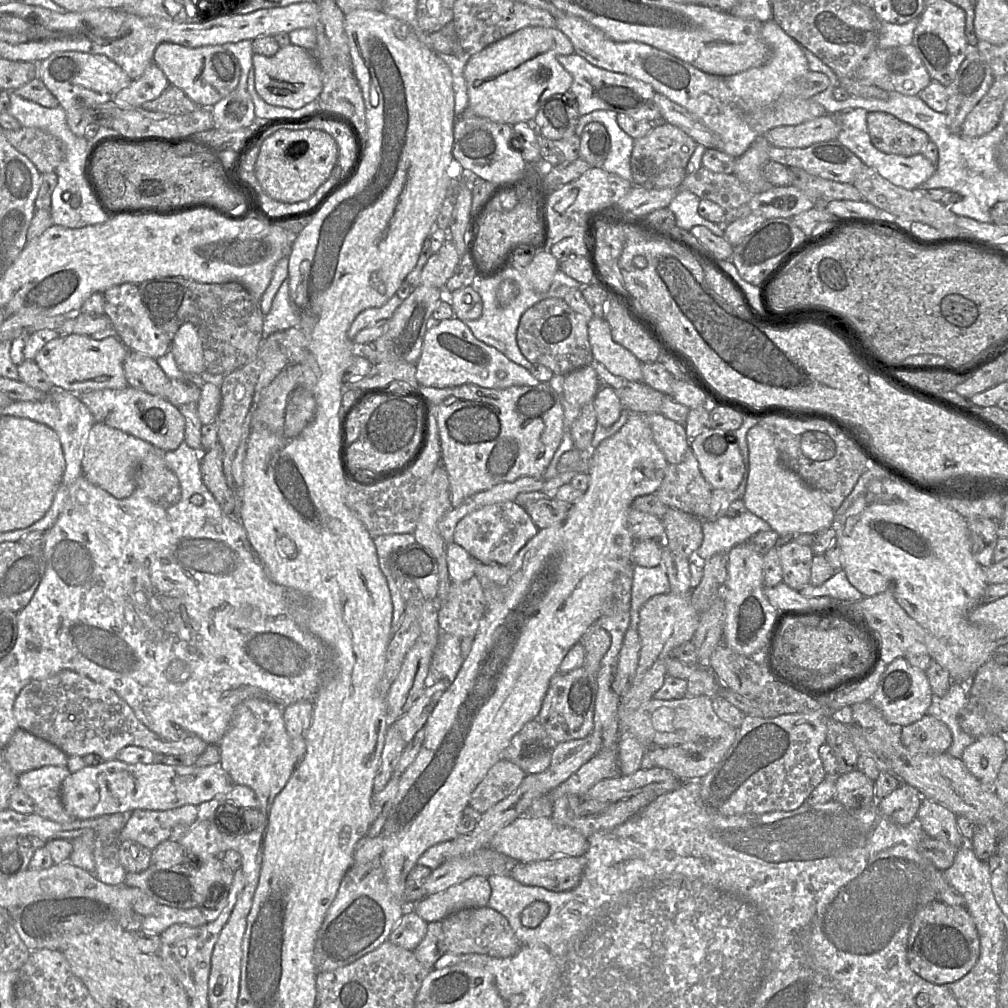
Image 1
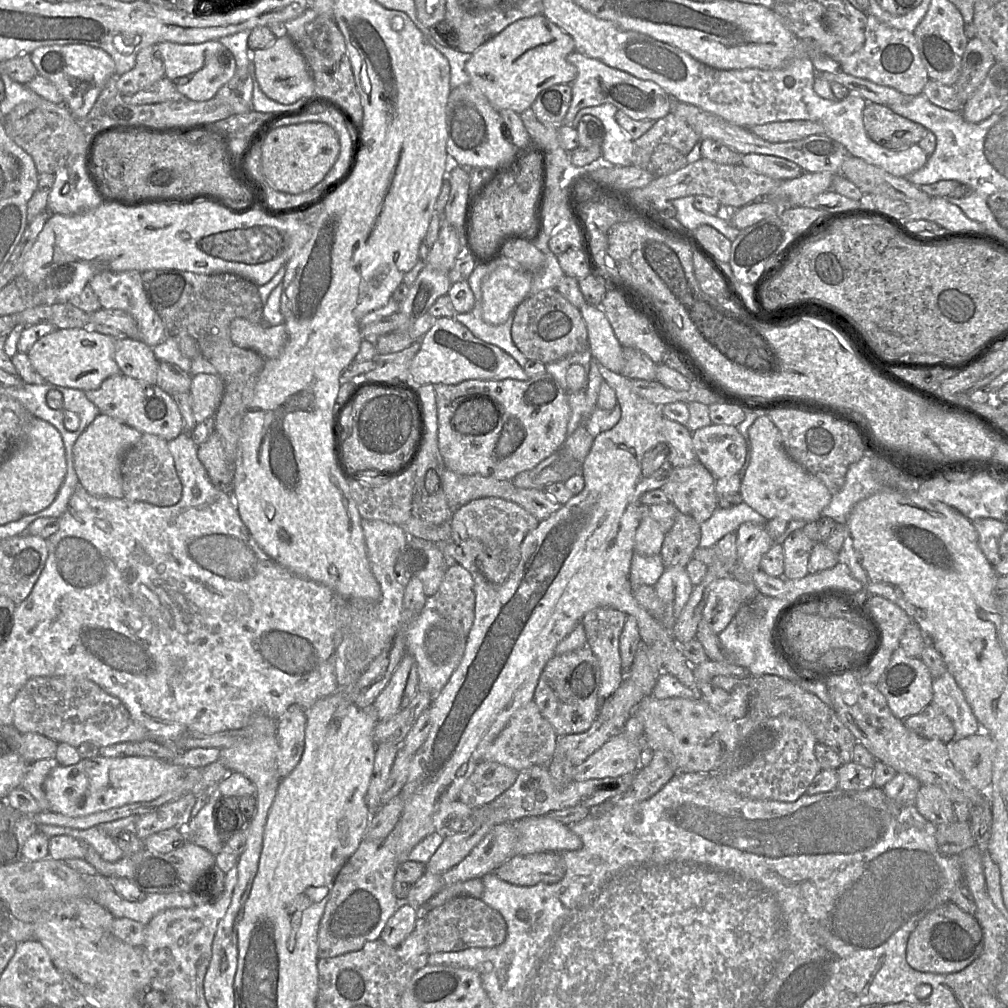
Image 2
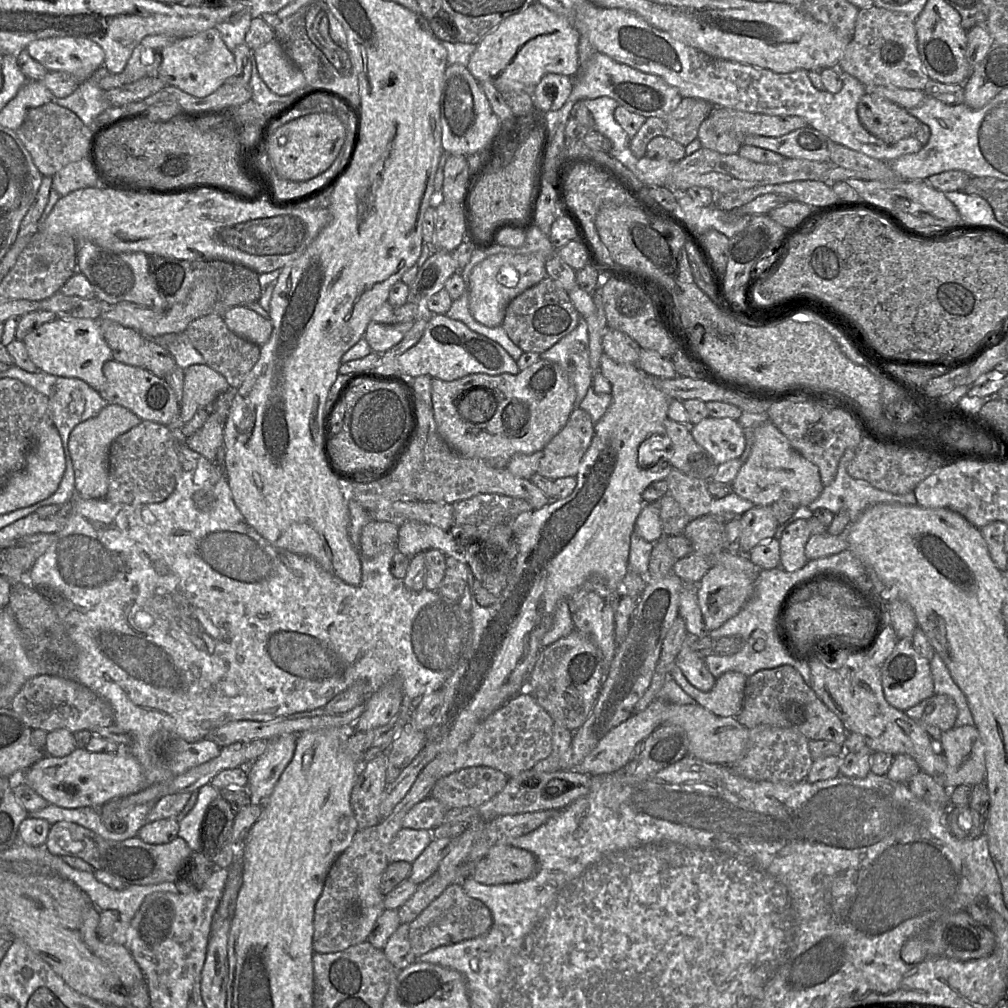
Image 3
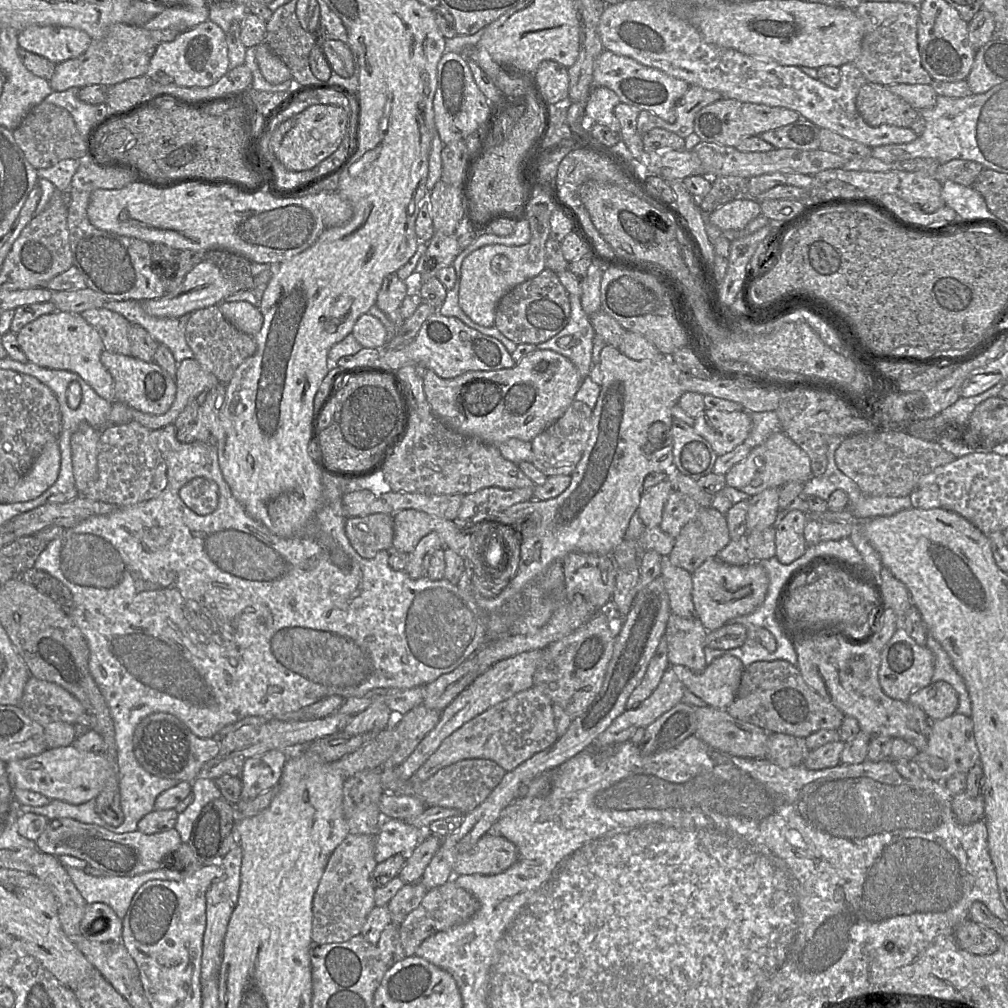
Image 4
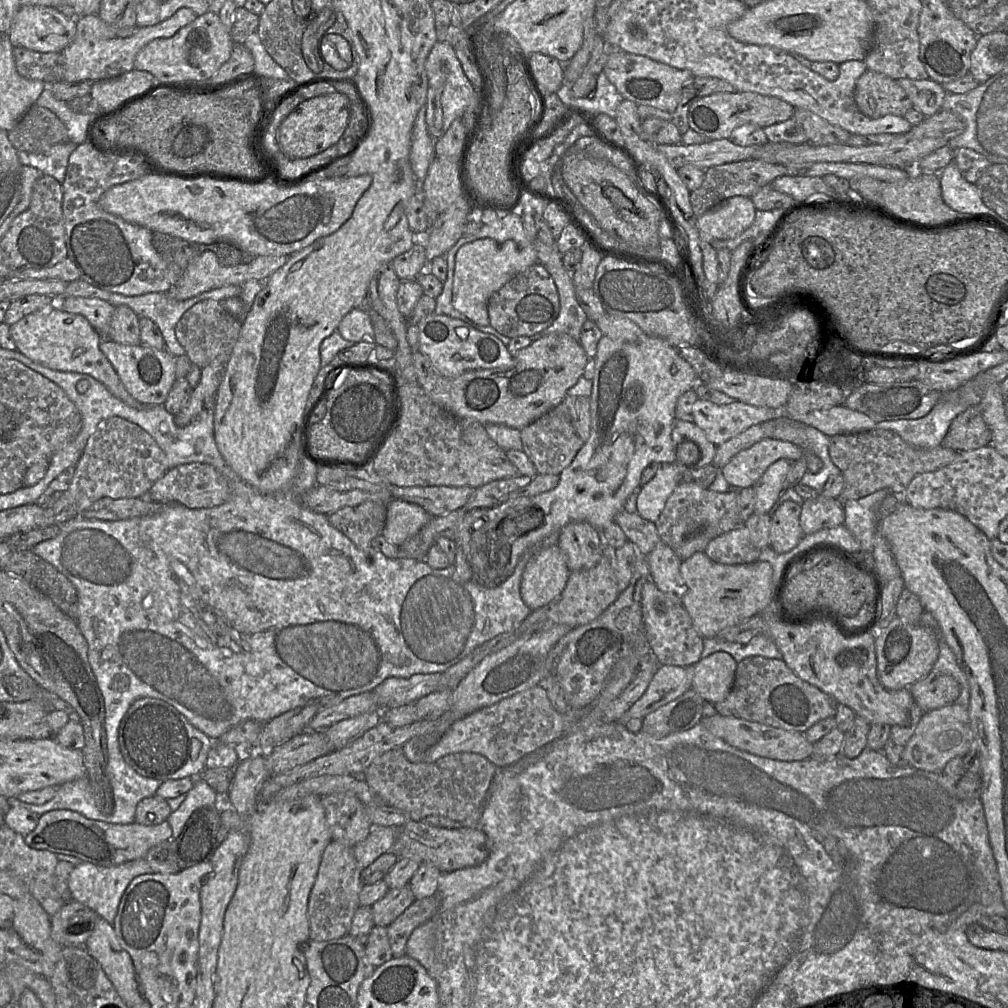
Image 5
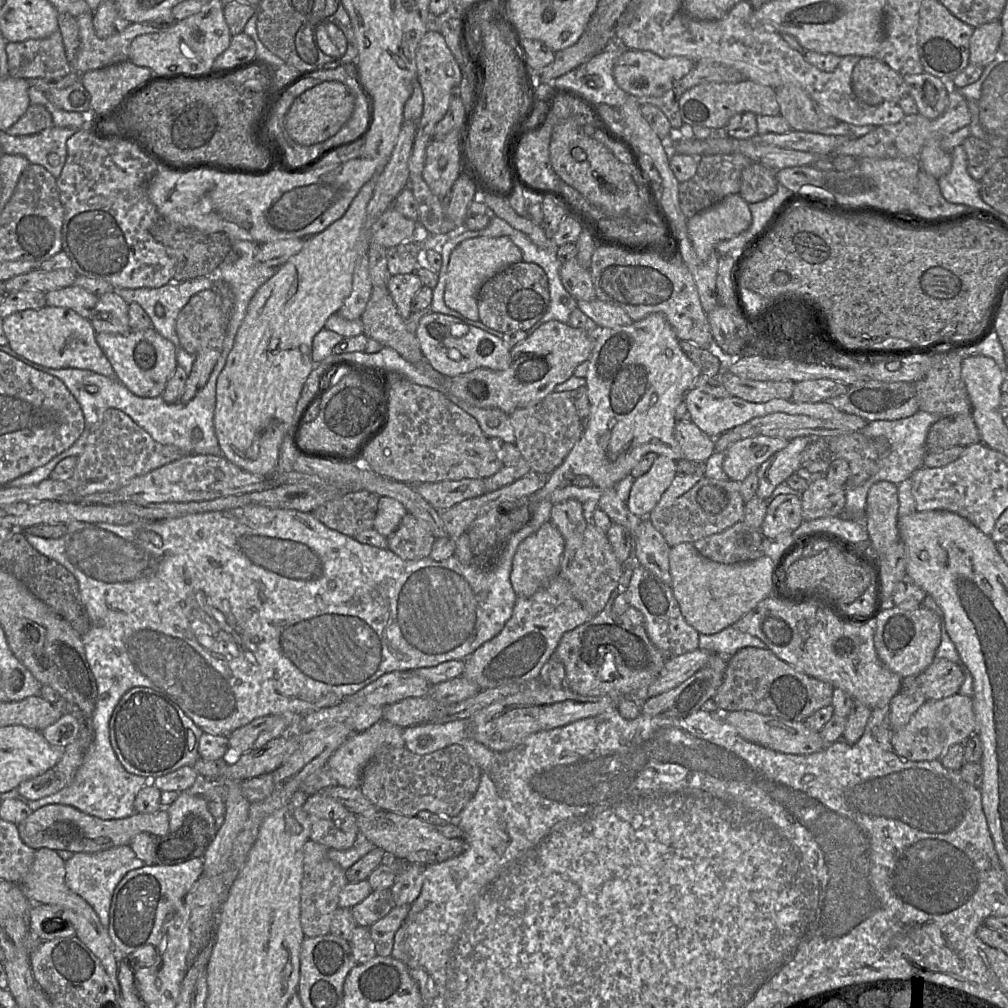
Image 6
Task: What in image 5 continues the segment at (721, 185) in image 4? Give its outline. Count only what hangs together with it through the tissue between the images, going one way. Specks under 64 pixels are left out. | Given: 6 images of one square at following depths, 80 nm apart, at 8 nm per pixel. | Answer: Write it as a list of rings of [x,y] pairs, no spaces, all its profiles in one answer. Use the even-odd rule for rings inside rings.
[[[749,159],[713,166],[707,169],[704,174],[702,185],[698,189],[690,191],[690,203],[696,218],[731,197],[751,198],[762,187],[771,185],[776,178],[789,175],[789,170],[780,165],[769,166],[768,162],[761,159]]]

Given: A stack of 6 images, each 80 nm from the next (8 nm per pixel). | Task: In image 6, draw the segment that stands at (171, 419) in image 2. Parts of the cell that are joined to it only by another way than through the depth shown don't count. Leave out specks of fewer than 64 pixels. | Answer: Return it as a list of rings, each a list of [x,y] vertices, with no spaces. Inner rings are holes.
[[[155,328],[131,330],[127,335],[98,333],[96,341],[115,372],[116,378],[134,395],[142,398],[162,396],[176,369],[176,349]]]

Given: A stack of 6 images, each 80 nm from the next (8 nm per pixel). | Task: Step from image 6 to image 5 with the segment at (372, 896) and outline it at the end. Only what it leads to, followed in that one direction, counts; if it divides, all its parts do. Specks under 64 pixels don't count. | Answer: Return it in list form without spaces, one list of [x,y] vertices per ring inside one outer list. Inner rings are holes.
[[[408,885],[389,889],[386,895],[371,906],[375,926],[389,926],[416,898]]]

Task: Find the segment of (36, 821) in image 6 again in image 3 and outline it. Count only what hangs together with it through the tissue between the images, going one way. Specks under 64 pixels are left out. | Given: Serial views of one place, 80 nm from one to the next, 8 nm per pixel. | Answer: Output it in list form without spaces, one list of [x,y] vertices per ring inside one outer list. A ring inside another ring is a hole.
[[[67,821],[57,822],[50,826],[43,846],[52,855],[81,858],[94,870],[108,872],[131,885],[155,885],[179,880],[193,853],[179,835],[173,841],[160,845],[146,843],[138,836],[122,841],[106,840],[81,825]]]

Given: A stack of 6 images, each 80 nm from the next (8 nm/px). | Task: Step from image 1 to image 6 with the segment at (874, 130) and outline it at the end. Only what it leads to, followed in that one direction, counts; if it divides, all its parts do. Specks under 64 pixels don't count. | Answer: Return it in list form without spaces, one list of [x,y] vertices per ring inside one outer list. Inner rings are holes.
[[[875,56],[860,57],[852,72],[856,98],[869,106],[897,103],[909,94],[904,77]]]

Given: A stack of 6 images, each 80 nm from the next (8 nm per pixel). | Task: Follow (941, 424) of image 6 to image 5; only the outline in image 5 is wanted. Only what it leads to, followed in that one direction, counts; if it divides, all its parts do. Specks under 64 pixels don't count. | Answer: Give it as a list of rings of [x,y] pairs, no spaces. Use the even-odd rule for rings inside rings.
[[[979,405],[960,413],[951,423],[942,446],[958,452],[990,445],[991,431],[986,425]]]

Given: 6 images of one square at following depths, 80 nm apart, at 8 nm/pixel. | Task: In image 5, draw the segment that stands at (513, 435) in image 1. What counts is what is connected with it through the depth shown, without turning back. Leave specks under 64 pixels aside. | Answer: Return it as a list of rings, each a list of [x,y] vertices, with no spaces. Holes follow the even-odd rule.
[[[554,332],[535,339],[528,347],[521,349],[514,364],[509,369],[470,370],[456,378],[446,378],[432,365],[427,356],[412,349],[413,366],[418,384],[426,395],[451,414],[476,420],[485,424],[501,424],[522,430],[541,416],[559,405],[568,395],[568,390],[582,377],[585,366],[590,360],[580,342],[566,333]]]

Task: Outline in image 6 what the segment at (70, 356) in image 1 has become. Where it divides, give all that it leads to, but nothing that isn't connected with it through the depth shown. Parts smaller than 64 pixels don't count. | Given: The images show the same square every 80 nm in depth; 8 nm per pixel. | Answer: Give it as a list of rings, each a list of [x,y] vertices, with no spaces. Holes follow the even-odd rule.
[[[45,306],[16,312],[3,319],[3,329],[9,346],[36,364],[53,369],[78,368],[116,377],[111,363],[97,344],[97,333],[90,321],[73,310]]]

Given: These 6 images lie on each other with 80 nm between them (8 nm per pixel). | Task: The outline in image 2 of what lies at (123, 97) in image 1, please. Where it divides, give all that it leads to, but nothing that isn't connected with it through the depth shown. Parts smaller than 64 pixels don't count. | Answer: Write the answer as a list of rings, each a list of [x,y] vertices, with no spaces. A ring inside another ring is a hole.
[[[155,46],[139,51],[135,66],[128,72],[117,76],[117,90],[121,96],[133,95],[153,85],[165,77],[163,62]]]

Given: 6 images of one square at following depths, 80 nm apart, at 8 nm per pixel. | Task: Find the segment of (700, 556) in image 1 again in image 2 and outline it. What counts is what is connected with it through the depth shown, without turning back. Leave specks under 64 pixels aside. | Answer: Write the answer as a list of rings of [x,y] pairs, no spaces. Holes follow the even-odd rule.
[[[744,502],[730,508],[717,506],[710,518],[700,523],[699,546],[702,548],[713,547],[726,534],[737,532],[743,523],[765,526],[767,520]]]

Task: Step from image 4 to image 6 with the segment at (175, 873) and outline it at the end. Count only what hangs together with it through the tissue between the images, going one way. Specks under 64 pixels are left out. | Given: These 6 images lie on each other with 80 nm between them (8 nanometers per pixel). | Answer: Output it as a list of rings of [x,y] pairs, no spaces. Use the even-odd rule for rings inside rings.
[[[130,845],[116,846],[96,853],[79,852],[74,853],[69,860],[65,861],[65,880],[68,888],[93,908],[102,925],[107,928],[115,888],[129,871],[142,868],[145,865],[136,856]]]

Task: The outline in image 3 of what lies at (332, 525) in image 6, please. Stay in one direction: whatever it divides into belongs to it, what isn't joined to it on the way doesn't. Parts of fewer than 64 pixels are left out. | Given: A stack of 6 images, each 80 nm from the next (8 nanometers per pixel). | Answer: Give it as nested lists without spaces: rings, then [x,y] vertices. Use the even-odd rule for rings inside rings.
[[[372,520],[366,524],[360,536],[363,554],[372,558],[395,545],[398,539],[399,527],[391,522]]]

